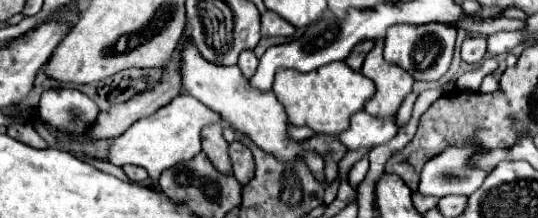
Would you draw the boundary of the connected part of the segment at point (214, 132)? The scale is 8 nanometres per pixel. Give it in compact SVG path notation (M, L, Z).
M210 125L202 131L202 151L210 163L224 175L232 175L232 161L228 159L228 143L222 137L222 125Z

